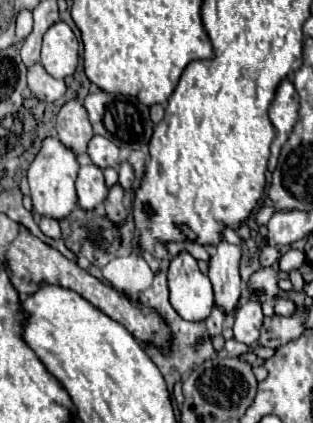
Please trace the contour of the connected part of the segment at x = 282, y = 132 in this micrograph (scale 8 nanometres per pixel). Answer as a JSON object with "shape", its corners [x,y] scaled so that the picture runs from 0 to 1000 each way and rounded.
{"shape":[[[898,189],[898,199],[885,203],[885,217],[879,217],[879,232],[859,251],[859,279],[879,298],[879,331],[866,340],[866,374],[859,374],[859,402],[879,397],[885,388],[885,374],[891,374],[891,355],[898,345],[911,340],[911,331],[923,326],[923,312],[936,307],[942,288],[949,288],[949,217],[930,199],[930,189]]]}

